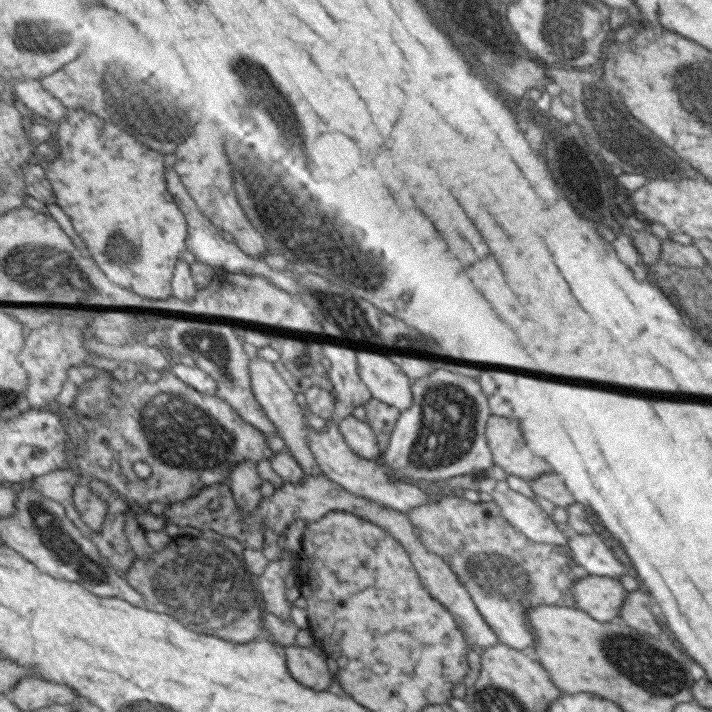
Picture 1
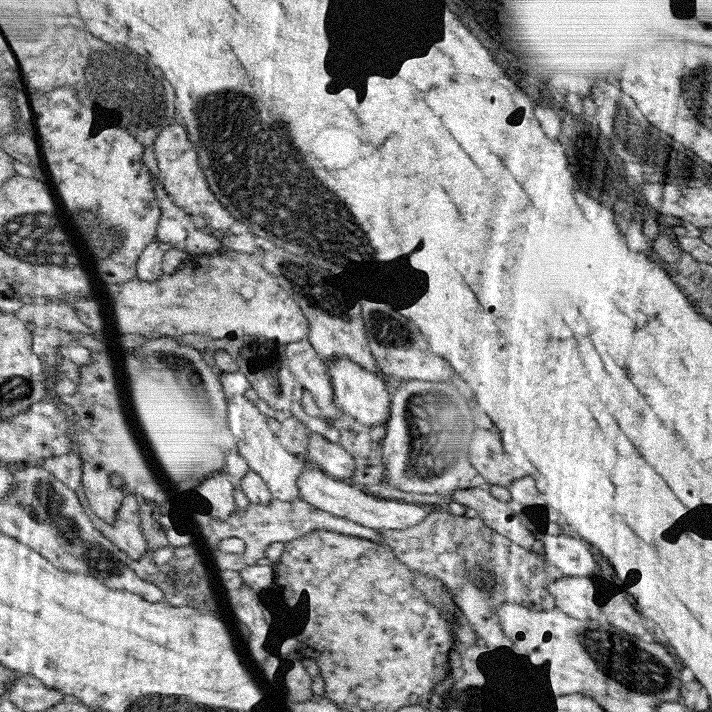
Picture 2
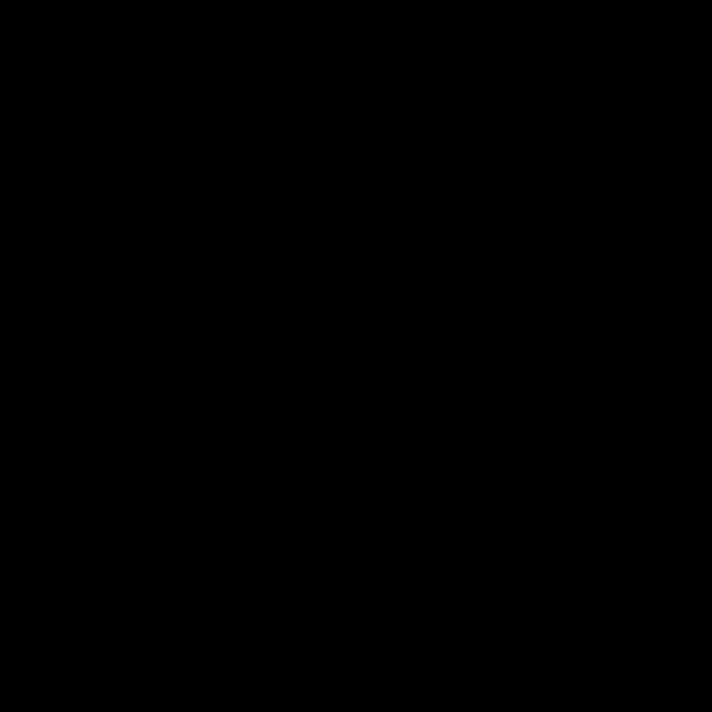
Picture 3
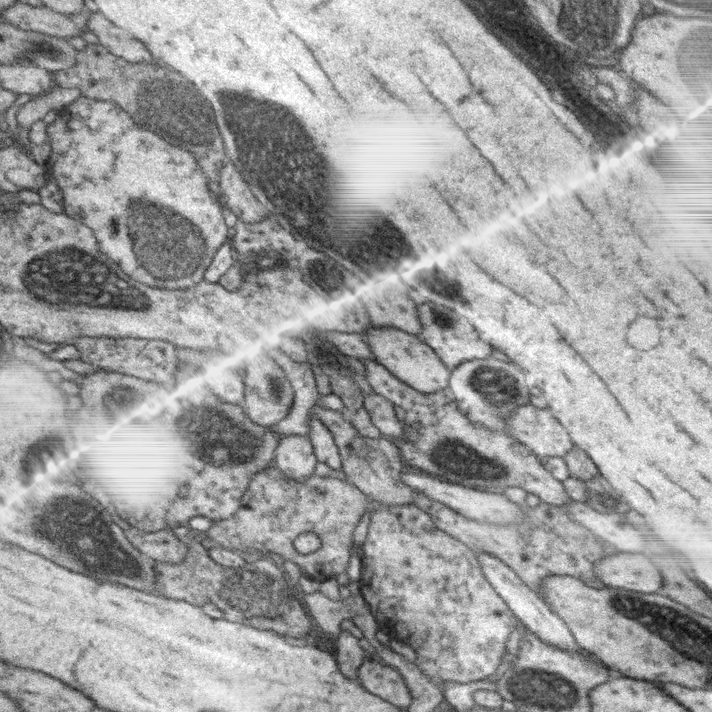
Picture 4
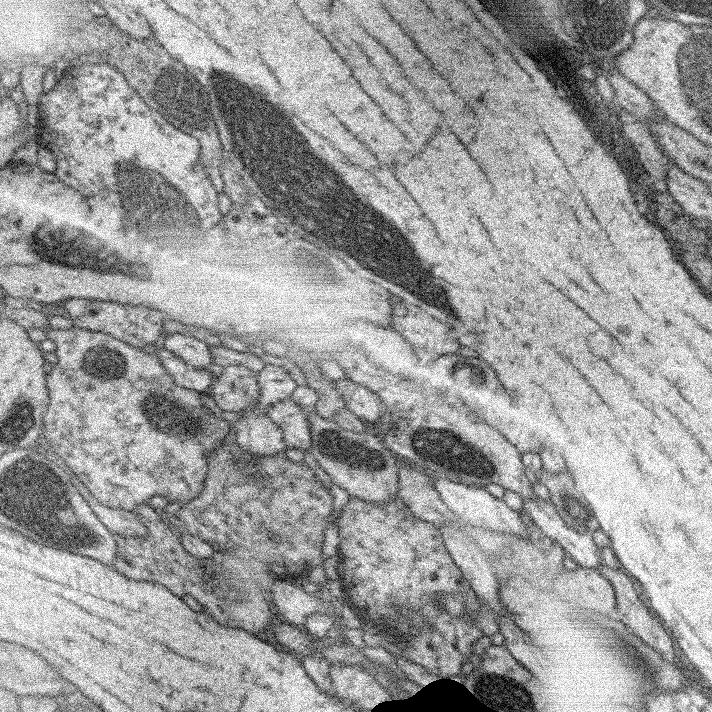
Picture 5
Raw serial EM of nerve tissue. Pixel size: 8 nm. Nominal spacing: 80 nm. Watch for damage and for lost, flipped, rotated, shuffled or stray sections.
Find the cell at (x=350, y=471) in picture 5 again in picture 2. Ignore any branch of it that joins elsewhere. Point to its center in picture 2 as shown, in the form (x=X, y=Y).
(x=265, y=455)

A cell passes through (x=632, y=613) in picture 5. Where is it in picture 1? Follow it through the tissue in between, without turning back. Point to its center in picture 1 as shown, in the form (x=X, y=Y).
(x=635, y=611)

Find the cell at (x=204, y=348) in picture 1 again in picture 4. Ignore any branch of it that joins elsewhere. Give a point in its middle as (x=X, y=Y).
(x=270, y=396)

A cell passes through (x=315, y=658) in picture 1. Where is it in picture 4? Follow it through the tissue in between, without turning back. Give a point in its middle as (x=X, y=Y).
(x=387, y=683)

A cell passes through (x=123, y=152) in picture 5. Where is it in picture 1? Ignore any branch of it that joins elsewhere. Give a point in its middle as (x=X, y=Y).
(x=117, y=191)

